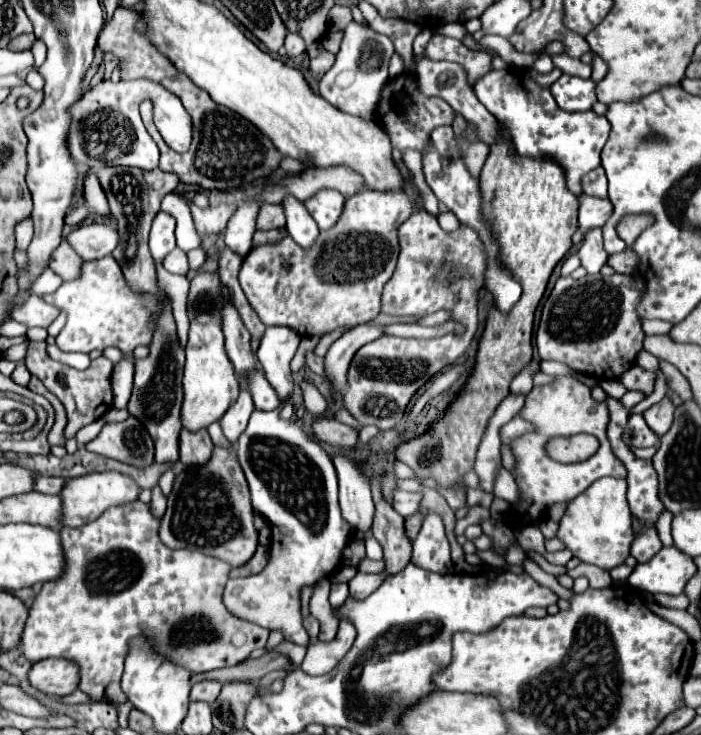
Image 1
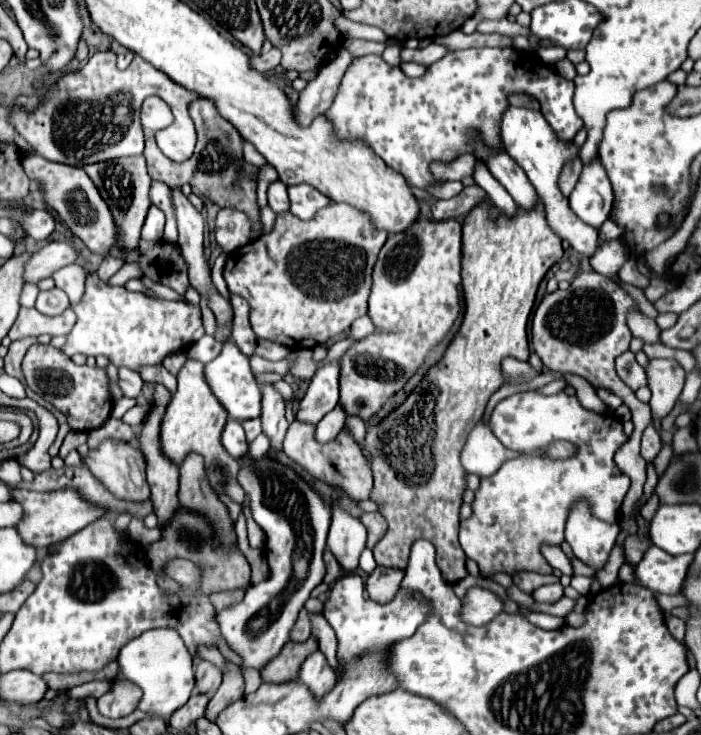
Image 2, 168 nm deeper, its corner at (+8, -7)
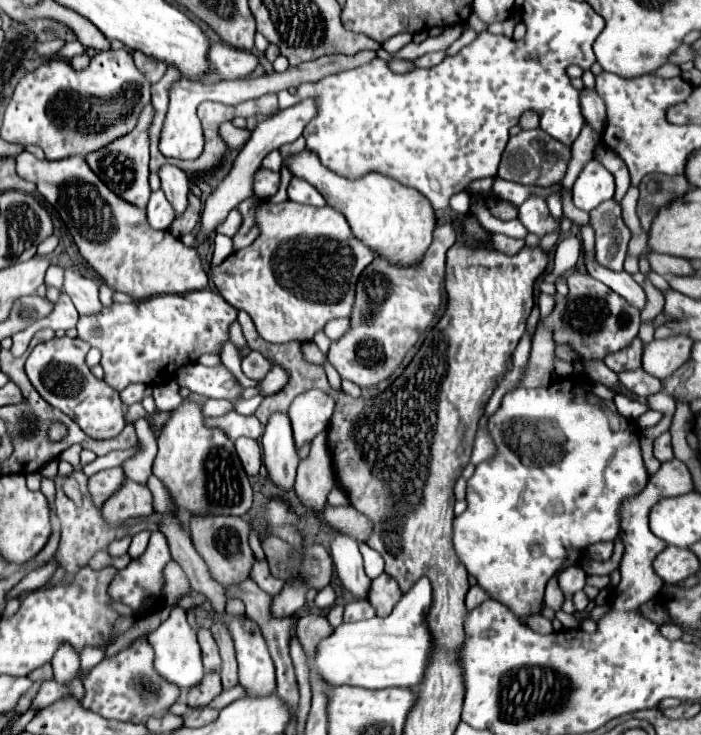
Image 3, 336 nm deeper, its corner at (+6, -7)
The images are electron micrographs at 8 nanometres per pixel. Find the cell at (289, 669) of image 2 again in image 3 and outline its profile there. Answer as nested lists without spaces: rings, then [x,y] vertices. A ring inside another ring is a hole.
[[[306,614],[300,618],[298,628],[296,628],[296,638],[304,648],[304,654],[308,660],[314,660],[316,656],[316,648],[320,644],[320,640],[324,640],[326,636],[330,636],[334,628],[328,624],[328,620],[324,616],[316,616],[316,614]]]

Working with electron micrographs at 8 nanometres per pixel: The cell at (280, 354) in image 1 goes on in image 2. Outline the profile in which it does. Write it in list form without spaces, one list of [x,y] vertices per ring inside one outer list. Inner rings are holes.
[[[262,384],[262,432],[270,438],[272,452],[282,450],[282,440],[288,430],[288,420],[284,416],[284,400],[272,388],[272,384]]]

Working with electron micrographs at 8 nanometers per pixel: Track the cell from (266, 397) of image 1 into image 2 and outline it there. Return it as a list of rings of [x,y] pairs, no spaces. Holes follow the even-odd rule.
[[[232,340],[224,342],[220,356],[204,366],[204,380],[212,388],[214,396],[218,398],[218,402],[226,408],[230,418],[242,422],[242,420],[250,420],[250,418],[258,418],[260,416],[260,402],[262,402],[260,386],[254,380],[254,374],[250,370],[248,358],[236,348],[236,344]]]

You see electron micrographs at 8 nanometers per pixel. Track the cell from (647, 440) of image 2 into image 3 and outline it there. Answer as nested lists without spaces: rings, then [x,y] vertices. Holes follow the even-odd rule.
[[[668,432],[660,434],[660,436],[654,440],[654,456],[656,456],[660,462],[666,462],[666,460],[674,458],[672,446],[670,446],[670,434],[668,434]]]

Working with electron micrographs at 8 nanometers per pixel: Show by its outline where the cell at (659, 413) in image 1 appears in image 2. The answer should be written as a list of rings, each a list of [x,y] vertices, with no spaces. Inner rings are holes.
[[[650,358],[646,366],[648,388],[652,390],[652,416],[664,418],[676,404],[684,386],[684,368],[670,358]]]

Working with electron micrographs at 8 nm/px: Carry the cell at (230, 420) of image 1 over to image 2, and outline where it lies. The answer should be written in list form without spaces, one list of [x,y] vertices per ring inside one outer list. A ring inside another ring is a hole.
[[[228,420],[226,428],[222,432],[222,444],[228,450],[230,456],[234,456],[236,460],[240,460],[240,456],[246,456],[248,452],[248,442],[242,430],[242,424],[236,420]]]

